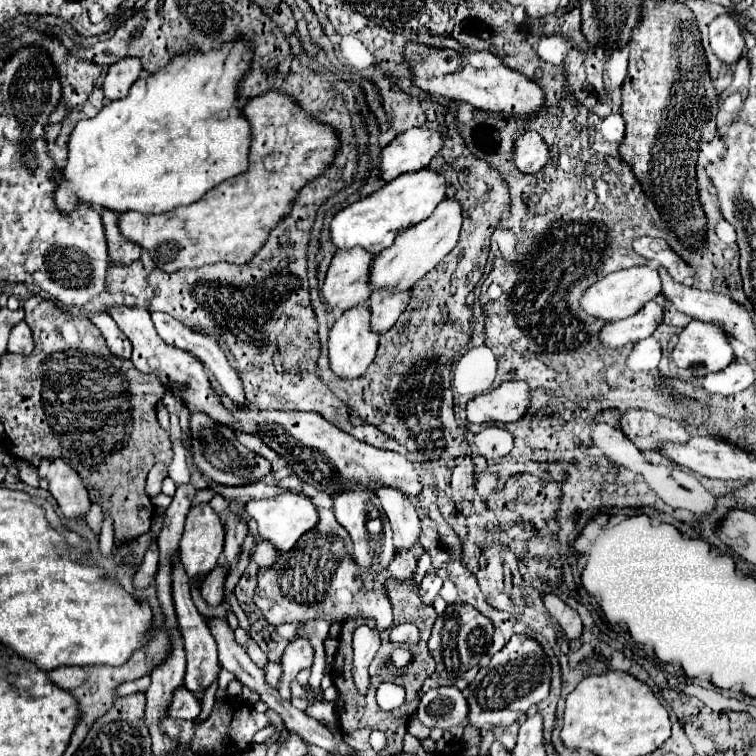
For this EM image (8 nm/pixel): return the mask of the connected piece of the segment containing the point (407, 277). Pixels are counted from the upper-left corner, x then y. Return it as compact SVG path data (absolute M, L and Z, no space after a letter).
M443 200L437 208L435 214L431 214L427 220L419 222L417 226L411 226L403 230L393 246L387 250L375 254L371 270L369 270L369 286L371 290L381 290L387 288L387 292L405 292L415 286L417 280L421 280L429 270L433 270L445 254L449 254L459 238L461 230L461 206L455 200Z

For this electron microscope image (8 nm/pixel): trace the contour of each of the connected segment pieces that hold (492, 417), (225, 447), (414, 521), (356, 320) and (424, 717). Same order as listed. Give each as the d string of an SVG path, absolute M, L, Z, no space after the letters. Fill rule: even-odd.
M501 382L499 388L475 396L467 402L465 414L473 424L515 422L529 406L529 388L525 382Z
M193 414L193 418L191 418L191 440L193 440L193 452L195 452L197 468L217 484L247 486L247 484L261 480L263 476L267 476L271 472L269 460L261 458L259 454L255 454L249 448L245 448L243 444L239 444L235 440L235 434L229 428L219 426L217 422L211 422L211 418L207 418L205 414Z
M377 486L377 496L391 522L395 548L411 548L421 536L421 522L413 502L399 494L399 490L387 486Z
M355 306L333 324L329 332L329 366L335 376L341 380L355 380L359 378L367 366L373 362L375 352L377 352L377 342L379 334L369 330L369 308L367 306Z
M455 686L427 690L419 700L417 718L427 728L447 730L467 724L467 700Z

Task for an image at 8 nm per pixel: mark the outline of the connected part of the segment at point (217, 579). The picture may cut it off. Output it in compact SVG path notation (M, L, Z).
M217 566L213 570L213 574L207 574L207 578L203 578L201 584L201 596L209 606L219 606L223 602L223 580L225 580L227 572Z

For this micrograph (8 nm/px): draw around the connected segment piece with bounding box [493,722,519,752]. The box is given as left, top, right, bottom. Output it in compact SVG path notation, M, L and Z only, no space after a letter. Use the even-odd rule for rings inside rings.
M515 722L515 724L511 724L511 728L507 726L507 728L493 730L493 734L495 734L495 740L501 742L501 744L511 752L513 746L515 746L515 740L517 740L517 730L519 730L519 724Z

